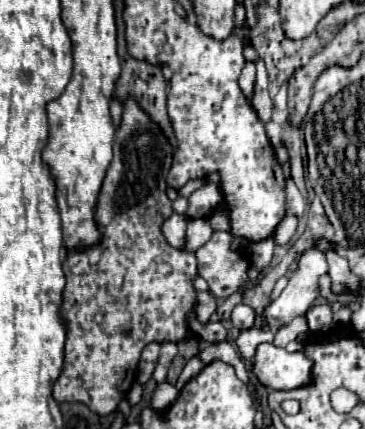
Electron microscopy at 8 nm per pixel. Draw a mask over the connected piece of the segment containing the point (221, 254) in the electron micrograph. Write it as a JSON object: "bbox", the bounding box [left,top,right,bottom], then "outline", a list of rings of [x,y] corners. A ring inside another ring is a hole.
{"bbox":[195,232,249,298],"outline":[[[215,232],[211,240],[195,252],[199,276],[207,280],[209,292],[215,298],[229,298],[247,282],[249,262],[239,254],[231,254],[229,246],[231,234]]]}

